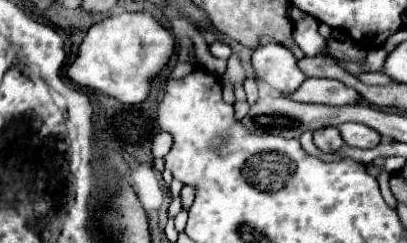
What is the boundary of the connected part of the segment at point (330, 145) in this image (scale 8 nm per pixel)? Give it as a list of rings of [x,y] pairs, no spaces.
[[[329,126],[329,128],[315,130],[313,132],[313,142],[323,152],[333,152],[333,150],[337,150],[337,148],[343,146],[343,138],[341,138],[337,126]]]

